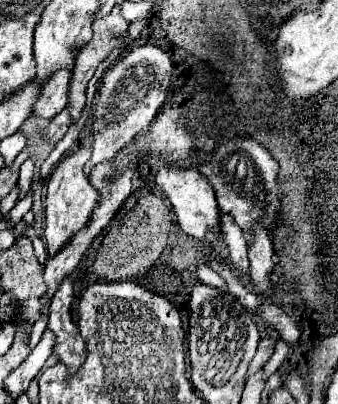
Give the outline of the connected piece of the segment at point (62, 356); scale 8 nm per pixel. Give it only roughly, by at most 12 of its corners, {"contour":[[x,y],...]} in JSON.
{"contour":[[72,280],[50,304],[56,360],[74,376],[88,356],[72,318]]}

